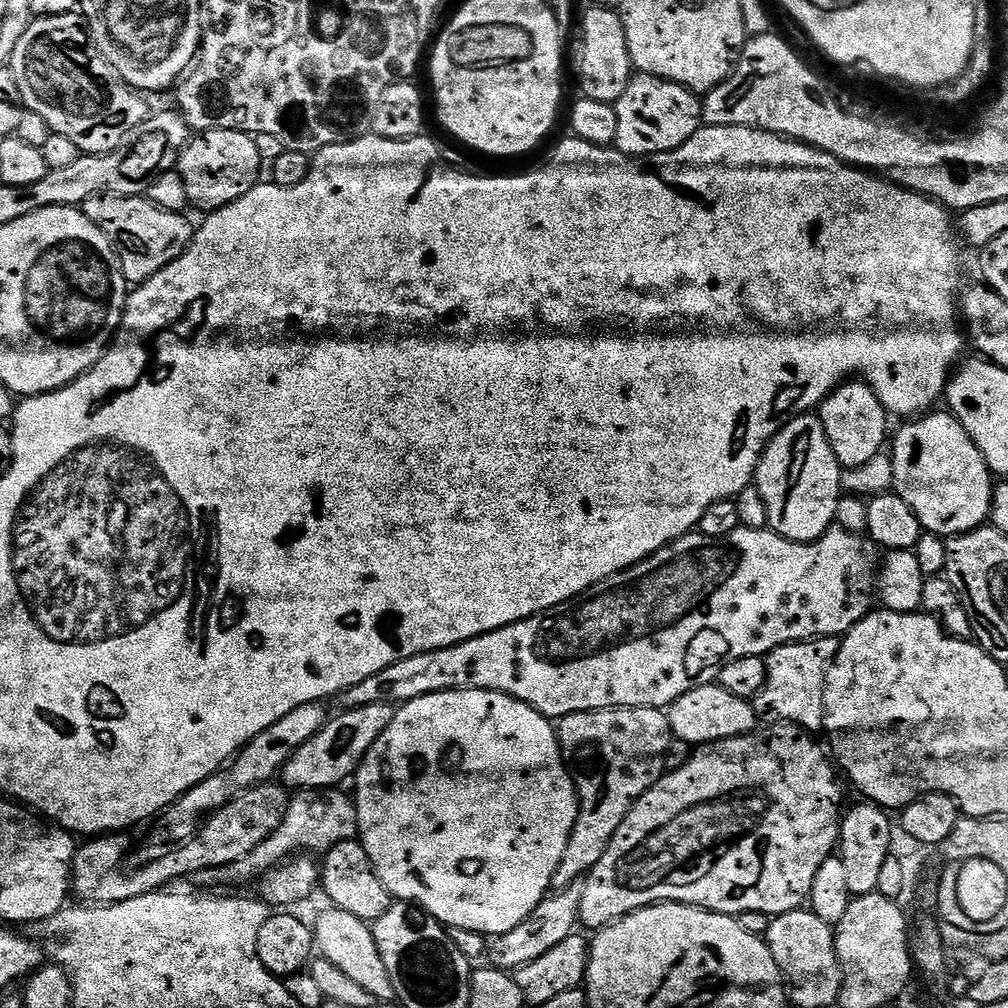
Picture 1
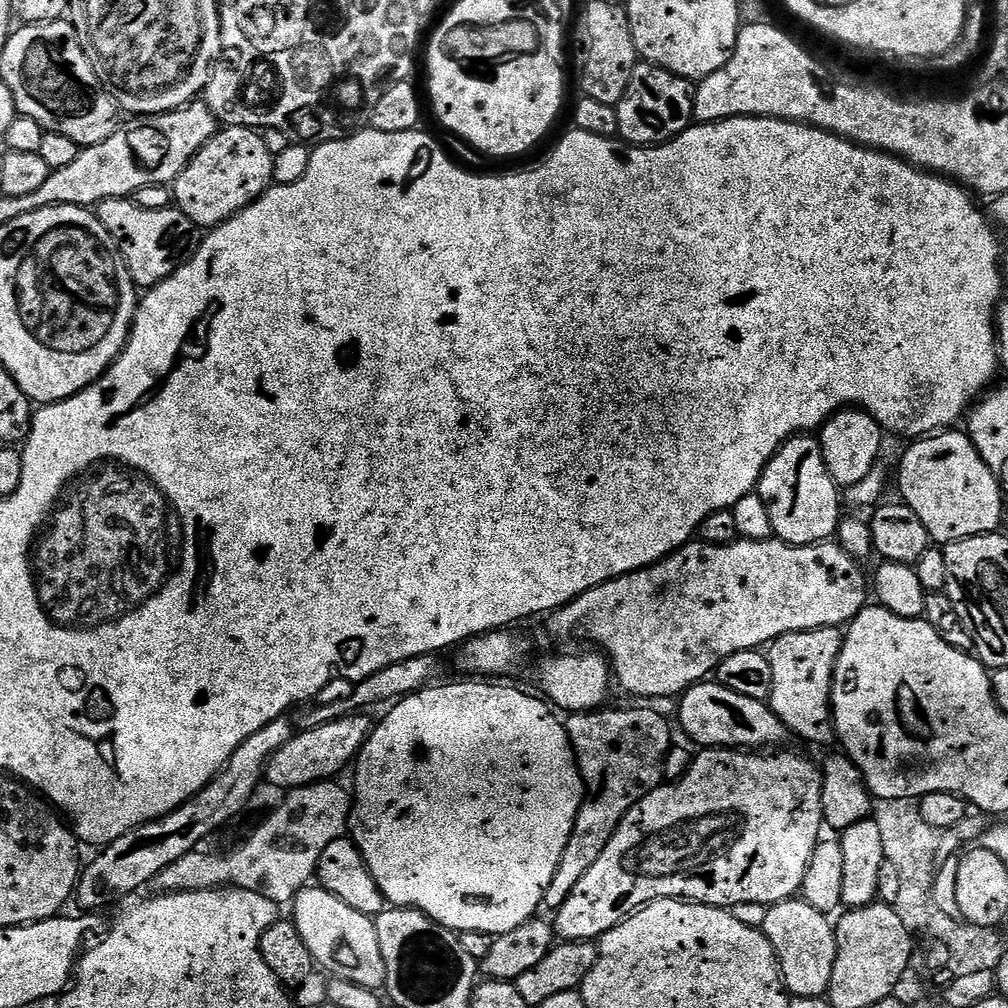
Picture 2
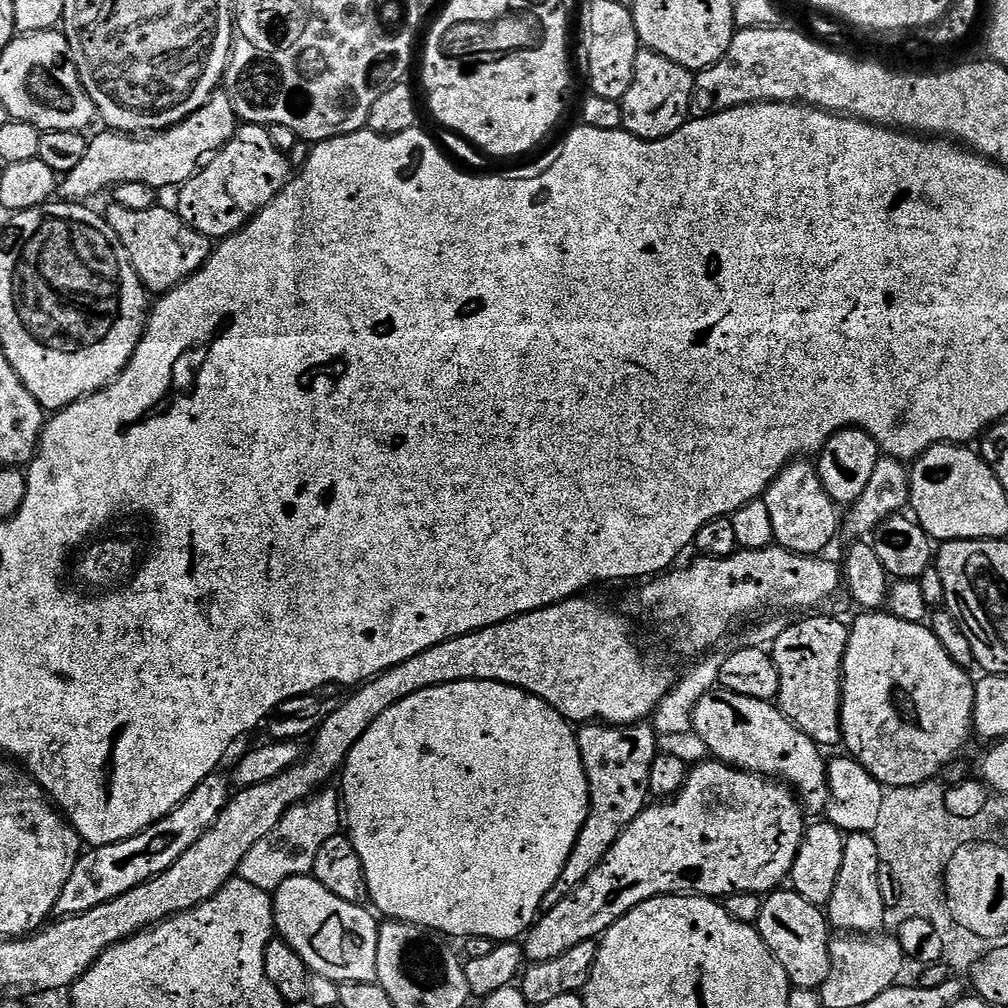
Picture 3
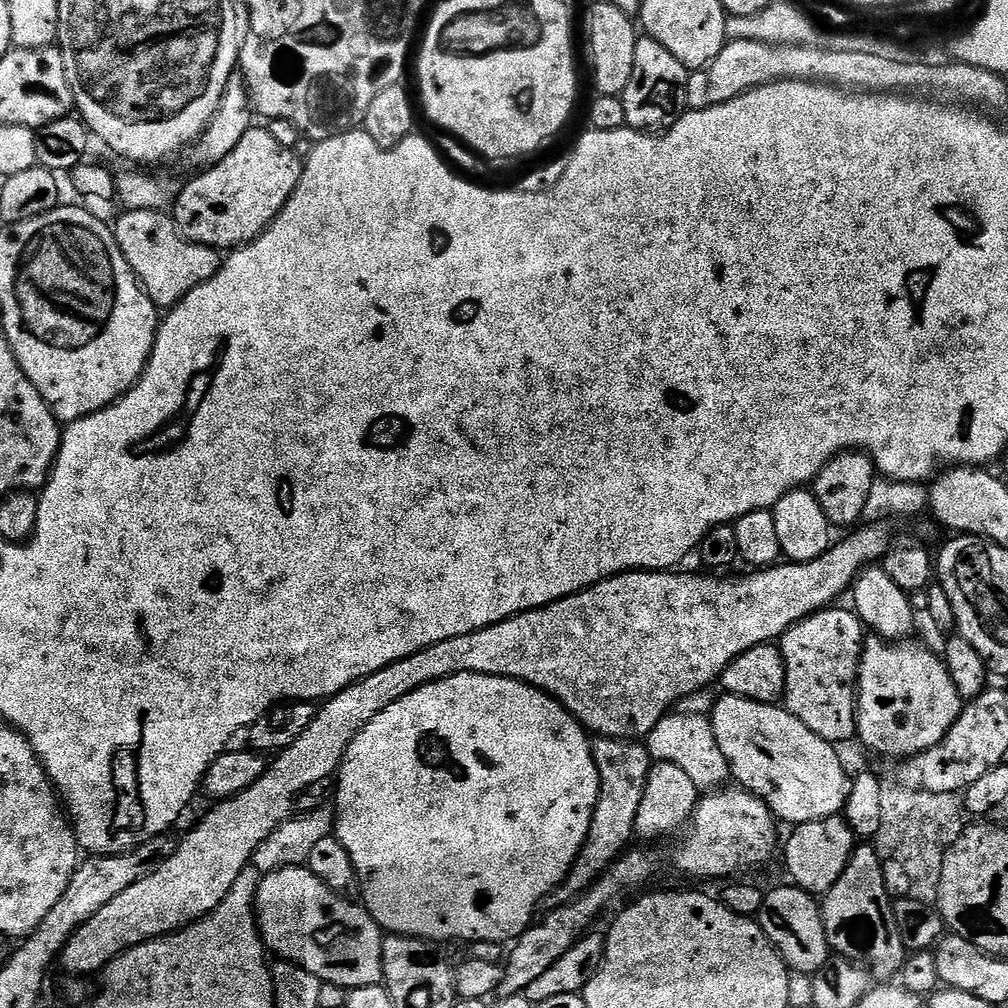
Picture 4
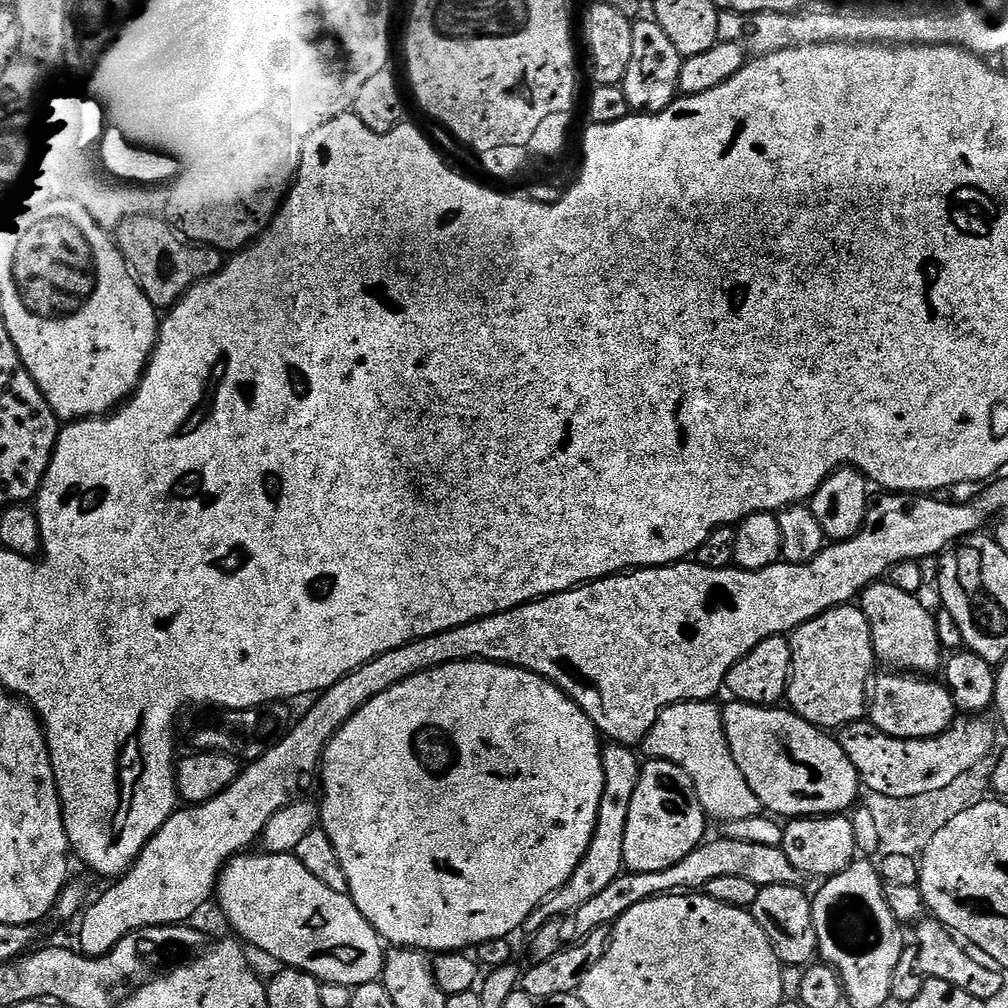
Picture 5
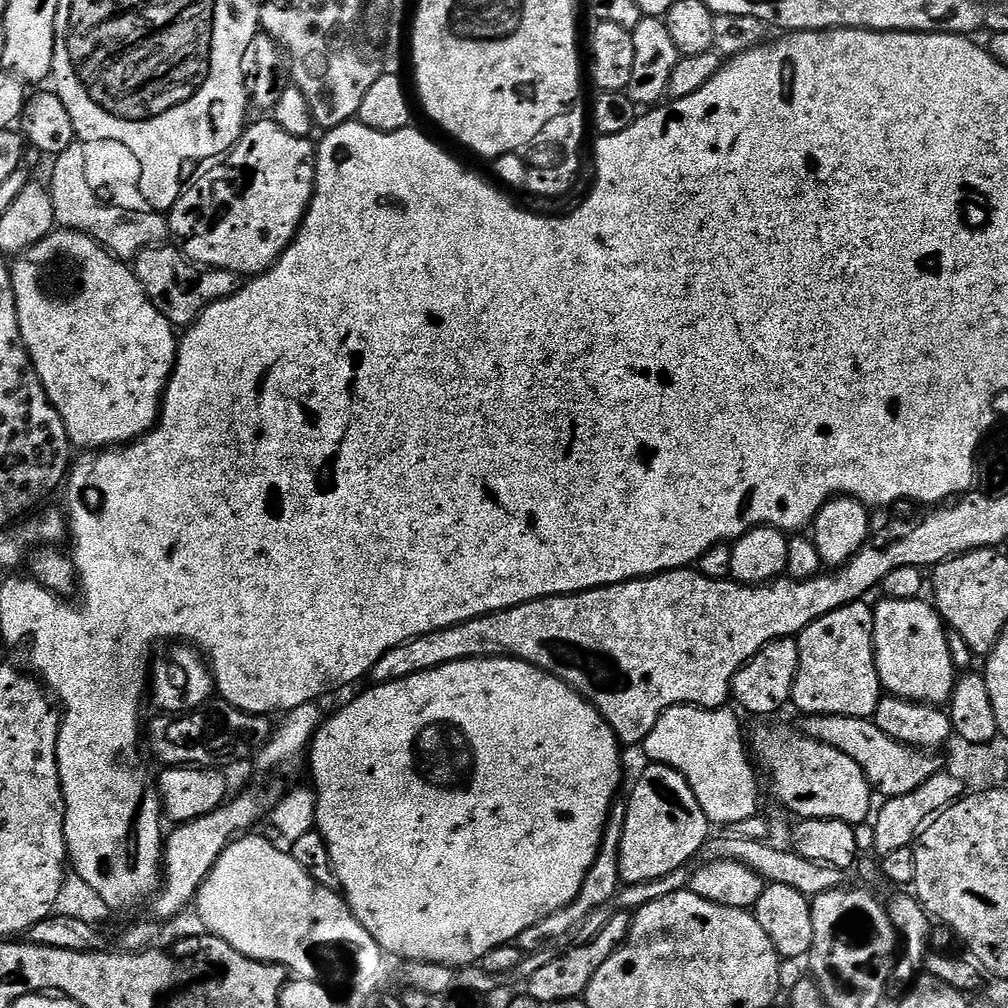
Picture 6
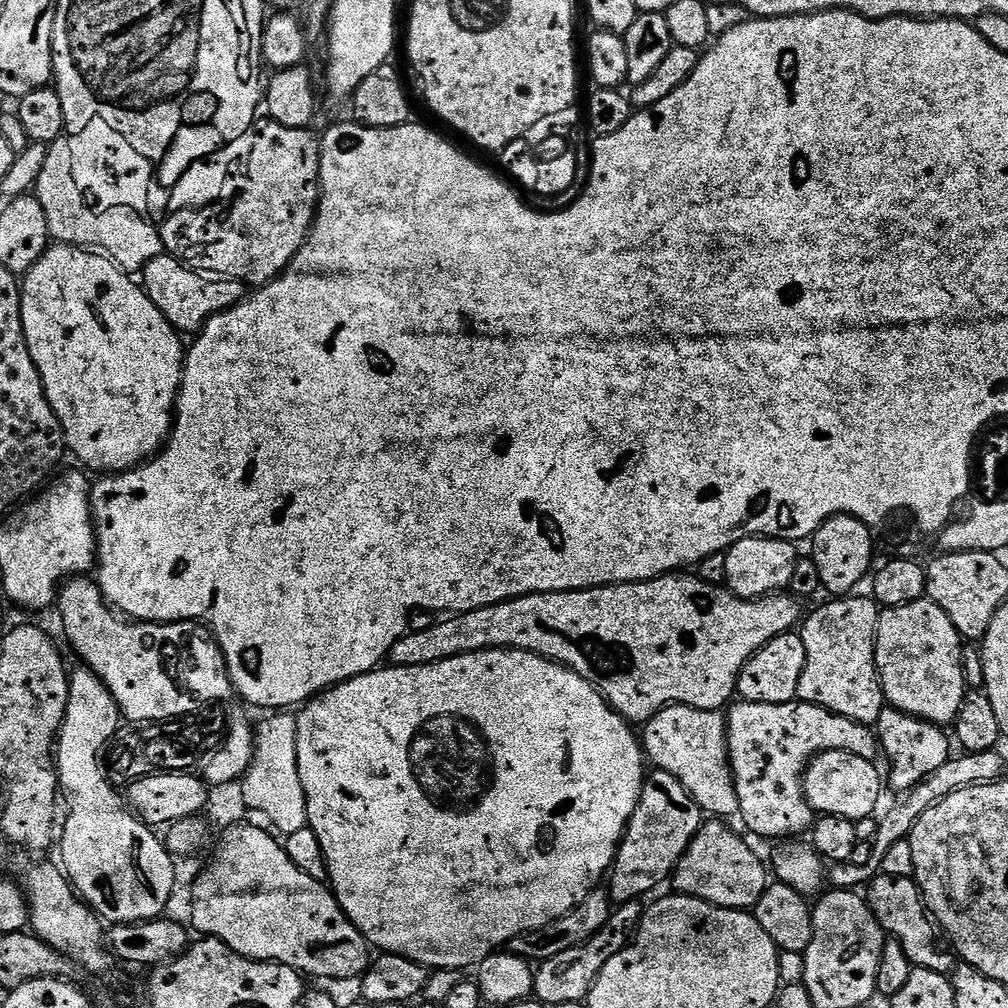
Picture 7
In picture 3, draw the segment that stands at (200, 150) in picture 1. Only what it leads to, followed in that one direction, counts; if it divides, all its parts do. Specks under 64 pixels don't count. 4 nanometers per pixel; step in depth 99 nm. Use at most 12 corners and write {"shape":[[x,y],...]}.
{"shape":[[241,123],[179,189],[180,217],[233,236],[286,187],[289,157]]}

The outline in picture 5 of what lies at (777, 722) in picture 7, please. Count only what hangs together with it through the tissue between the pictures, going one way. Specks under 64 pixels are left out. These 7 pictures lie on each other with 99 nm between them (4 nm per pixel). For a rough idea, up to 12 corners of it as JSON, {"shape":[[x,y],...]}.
{"shape":[[980,714],[903,740],[870,722],[838,739],[861,785],[886,798],[946,790],[993,755]]}

